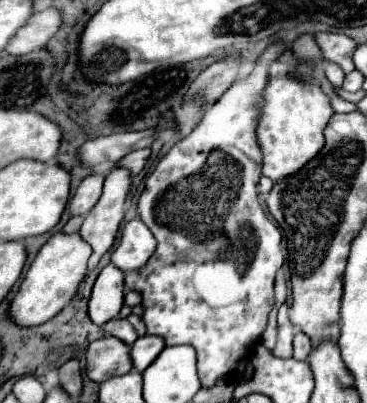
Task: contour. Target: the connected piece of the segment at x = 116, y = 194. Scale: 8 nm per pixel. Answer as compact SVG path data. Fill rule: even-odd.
M113 169L105 179L101 199L87 213L81 225L79 235L93 249L87 263L87 273L99 263L103 253L109 251L109 247L115 241L119 223L125 215L125 199L127 199L129 187L131 187L131 175L125 173L123 169Z

